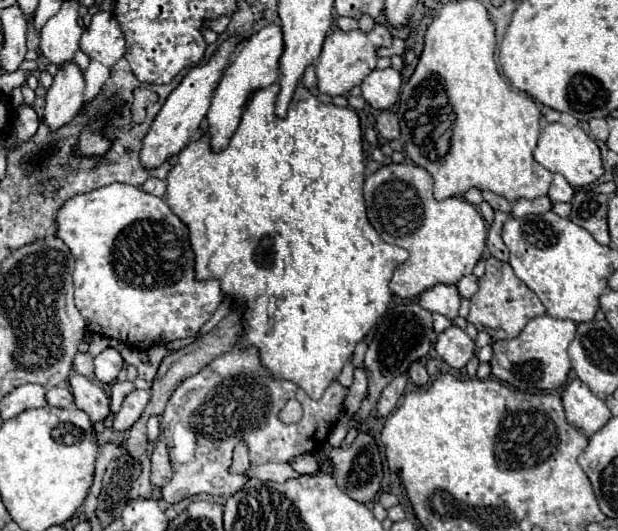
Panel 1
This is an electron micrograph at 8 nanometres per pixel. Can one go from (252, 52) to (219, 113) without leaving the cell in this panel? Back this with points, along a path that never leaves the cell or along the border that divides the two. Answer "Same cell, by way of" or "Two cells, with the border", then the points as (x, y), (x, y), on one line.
Same cell, by way of (241, 83)

